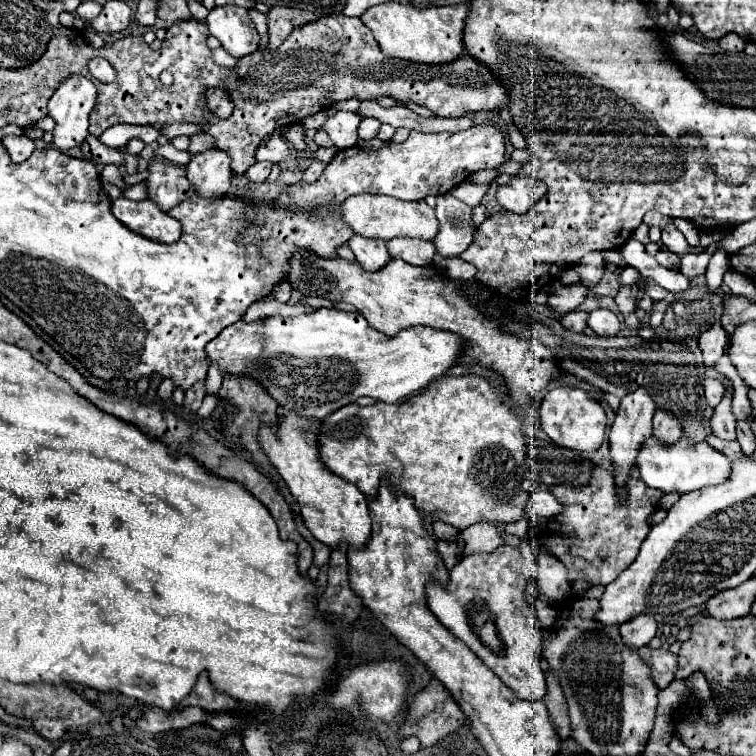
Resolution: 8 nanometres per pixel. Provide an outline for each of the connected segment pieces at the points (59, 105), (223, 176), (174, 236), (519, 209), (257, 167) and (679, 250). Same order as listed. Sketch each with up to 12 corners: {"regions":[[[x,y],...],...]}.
{"regions":[[[68,76],[48,100],[56,148],[88,136],[98,98],[84,76]],[[192,154],[186,172],[198,196],[230,190],[230,156]],[[116,198],[112,214],[132,232],[170,244],[180,222],[152,200]],[[532,176],[498,188],[498,204],[526,214],[548,192]],[[256,162],[246,170],[250,182],[264,182],[272,164]],[[670,222],[662,228],[662,242],[676,254],[692,252],[684,234]]]}

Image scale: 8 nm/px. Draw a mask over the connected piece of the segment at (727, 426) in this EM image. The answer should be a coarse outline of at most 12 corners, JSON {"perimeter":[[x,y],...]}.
{"perimeter":[[730,394],[714,408],[710,428],[718,438],[736,440]]}

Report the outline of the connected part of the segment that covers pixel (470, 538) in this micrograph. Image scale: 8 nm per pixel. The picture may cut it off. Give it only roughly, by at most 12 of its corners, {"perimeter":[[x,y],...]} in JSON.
{"perimeter":[[478,522],[458,534],[462,554],[504,544],[498,524]]}

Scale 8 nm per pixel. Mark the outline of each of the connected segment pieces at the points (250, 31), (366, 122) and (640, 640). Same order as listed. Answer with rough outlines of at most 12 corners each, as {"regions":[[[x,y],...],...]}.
{"regions":[[[214,6],[206,26],[232,56],[260,44],[248,8]],[[374,118],[360,122],[358,136],[372,140],[378,134],[380,124]],[[652,614],[622,624],[628,646],[640,648],[656,636]]]}

